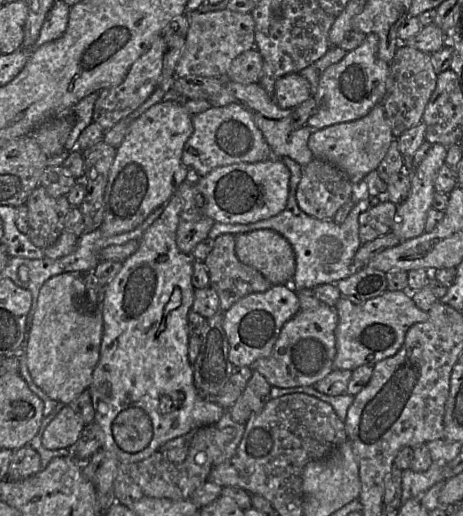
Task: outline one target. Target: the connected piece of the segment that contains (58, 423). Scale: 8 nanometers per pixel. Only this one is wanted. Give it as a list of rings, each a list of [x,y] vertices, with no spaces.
[[[69,404],[64,405],[42,434],[42,444],[47,449],[68,449],[79,439],[85,426]]]

